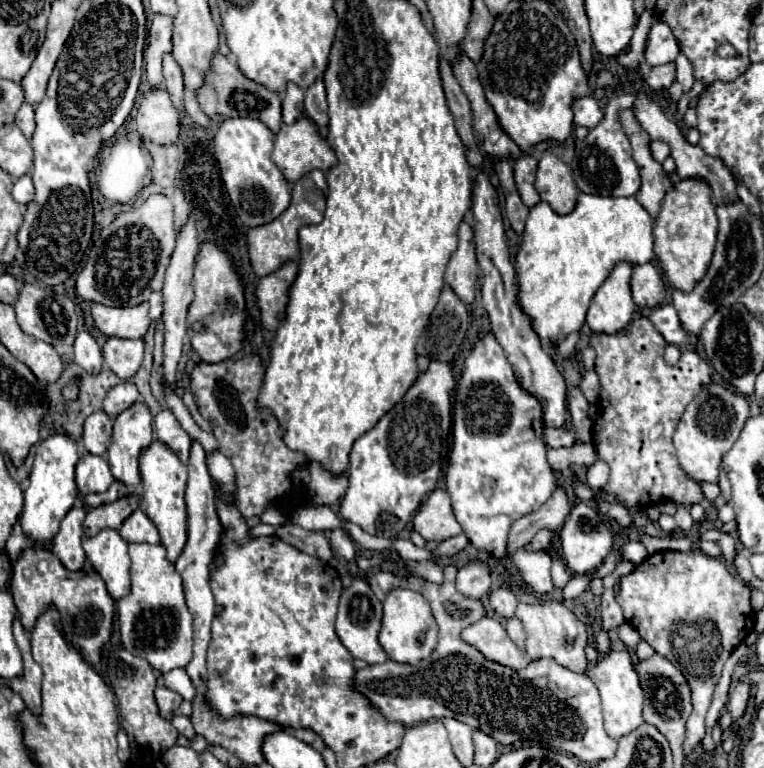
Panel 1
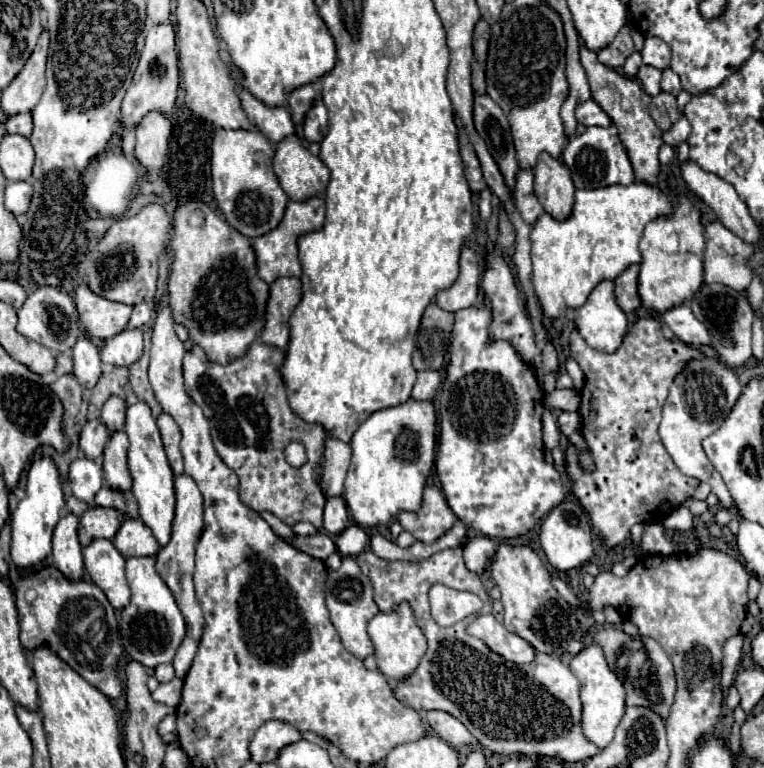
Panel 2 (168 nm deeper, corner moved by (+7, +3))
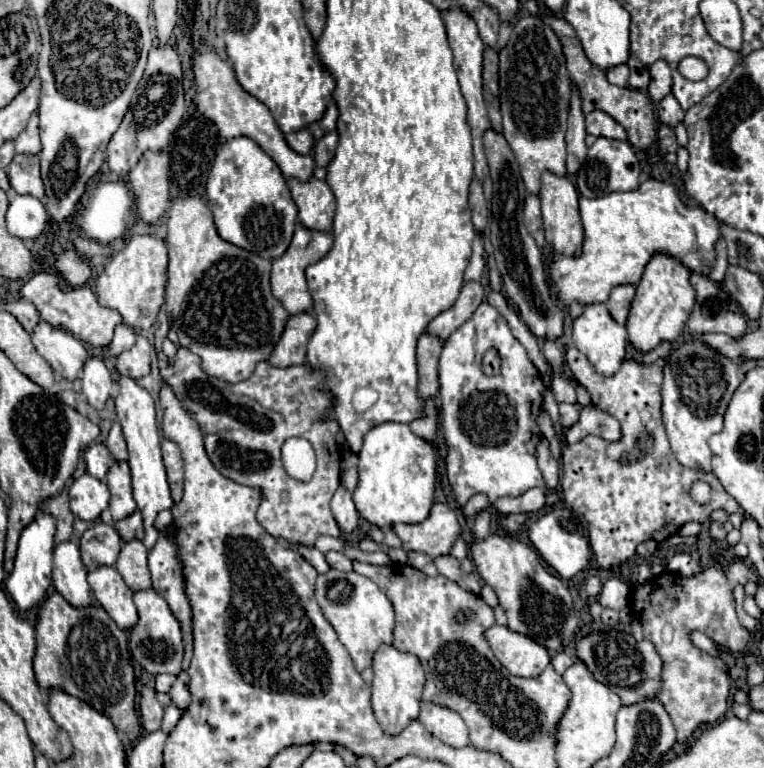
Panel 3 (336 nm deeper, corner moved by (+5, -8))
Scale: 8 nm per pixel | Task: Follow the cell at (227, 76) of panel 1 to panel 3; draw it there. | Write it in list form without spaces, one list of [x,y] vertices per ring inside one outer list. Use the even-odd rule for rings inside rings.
[[[299,129],[299,131],[287,133],[287,135],[285,135],[285,141],[287,141],[287,145],[289,145],[295,153],[301,153],[301,155],[311,153],[313,137],[311,137],[311,133],[307,133],[307,129]]]

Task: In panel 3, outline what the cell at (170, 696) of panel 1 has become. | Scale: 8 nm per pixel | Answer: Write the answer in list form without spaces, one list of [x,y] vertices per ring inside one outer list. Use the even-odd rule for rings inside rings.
[[[185,671],[179,673],[175,685],[173,685],[171,691],[169,691],[169,697],[171,697],[173,705],[179,707],[179,709],[187,709],[187,705],[189,705],[189,701],[191,701],[191,695],[187,693],[187,681],[189,681],[189,675],[187,675]]]

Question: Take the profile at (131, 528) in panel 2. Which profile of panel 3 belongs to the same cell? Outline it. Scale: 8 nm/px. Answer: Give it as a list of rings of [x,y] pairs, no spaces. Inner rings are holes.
[[[139,539],[127,541],[121,547],[115,569],[121,573],[121,577],[133,591],[151,587],[151,573],[147,567],[147,557],[149,557],[149,549]]]

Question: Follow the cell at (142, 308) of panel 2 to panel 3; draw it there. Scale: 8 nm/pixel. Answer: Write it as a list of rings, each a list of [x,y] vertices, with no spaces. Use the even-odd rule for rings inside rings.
[[[119,325],[119,327],[115,329],[113,341],[111,341],[111,345],[109,345],[109,351],[111,351],[113,355],[119,355],[119,353],[131,349],[131,347],[135,345],[137,335],[139,335],[139,333],[137,333],[135,327],[131,327],[131,325]]]

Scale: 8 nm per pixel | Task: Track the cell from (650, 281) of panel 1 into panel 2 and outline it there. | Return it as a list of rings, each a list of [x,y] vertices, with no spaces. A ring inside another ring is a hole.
[[[633,264],[629,268],[625,268],[615,280],[615,300],[619,304],[619,308],[629,314],[633,310],[637,310],[641,306],[639,294],[637,294],[637,276],[639,276],[639,266]]]

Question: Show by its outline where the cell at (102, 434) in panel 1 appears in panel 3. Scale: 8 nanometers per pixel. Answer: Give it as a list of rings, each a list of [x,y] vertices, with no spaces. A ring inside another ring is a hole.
[[[93,443],[85,451],[85,463],[87,463],[87,473],[91,473],[97,479],[105,479],[109,467],[113,465],[113,455],[105,447],[105,443]]]

